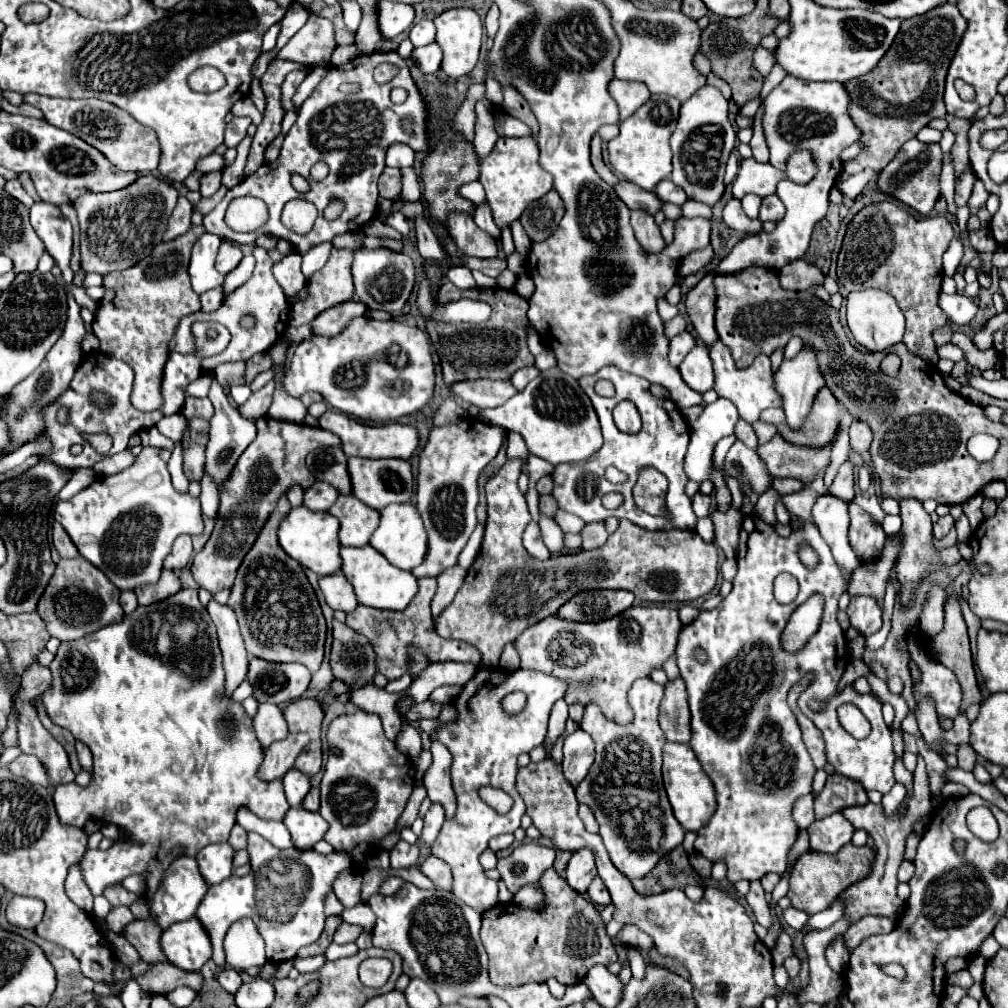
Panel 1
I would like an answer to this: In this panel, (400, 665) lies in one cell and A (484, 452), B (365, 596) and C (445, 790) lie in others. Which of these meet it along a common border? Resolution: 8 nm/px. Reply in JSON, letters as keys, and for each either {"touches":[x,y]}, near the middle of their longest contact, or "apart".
{"A":{"touches":[427,577]},"B":{"touches":[393,610]},"C":"apart"}

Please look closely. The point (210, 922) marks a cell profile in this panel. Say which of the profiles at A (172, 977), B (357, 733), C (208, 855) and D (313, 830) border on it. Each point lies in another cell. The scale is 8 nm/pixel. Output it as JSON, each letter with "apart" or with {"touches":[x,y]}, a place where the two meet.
{"A":"apart","B":{"touches":[347,854]},"C":{"touches":[222,881]},"D":{"touches":[305,849]}}

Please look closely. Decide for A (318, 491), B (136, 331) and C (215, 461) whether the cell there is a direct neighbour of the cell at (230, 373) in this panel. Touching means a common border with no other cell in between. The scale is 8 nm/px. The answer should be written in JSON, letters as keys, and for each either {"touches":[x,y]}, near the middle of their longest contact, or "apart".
{"A":"apart","B":"apart","C":{"touches":[218,382]}}

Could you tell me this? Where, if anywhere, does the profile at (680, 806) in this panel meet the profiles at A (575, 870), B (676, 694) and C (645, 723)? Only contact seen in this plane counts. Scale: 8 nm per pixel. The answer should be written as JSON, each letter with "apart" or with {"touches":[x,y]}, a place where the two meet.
{"A":"apart","B":{"touches":[678,742]},"C":{"touches":[666,792]}}

